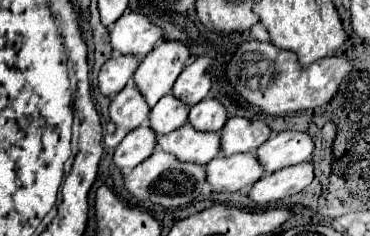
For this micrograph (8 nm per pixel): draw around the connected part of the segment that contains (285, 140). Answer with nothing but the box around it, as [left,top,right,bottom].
[257,130,313,174]

